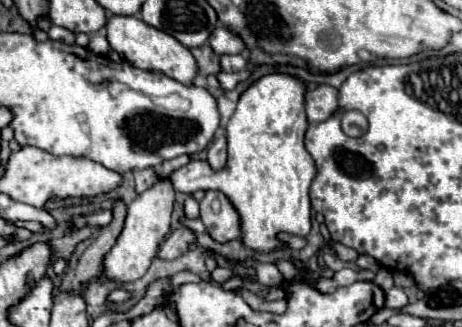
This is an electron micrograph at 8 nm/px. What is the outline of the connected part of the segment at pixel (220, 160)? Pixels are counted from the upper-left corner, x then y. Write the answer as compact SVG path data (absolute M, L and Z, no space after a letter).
M219 137L215 139L207 149L207 161L213 169L223 169L227 163L227 139Z

